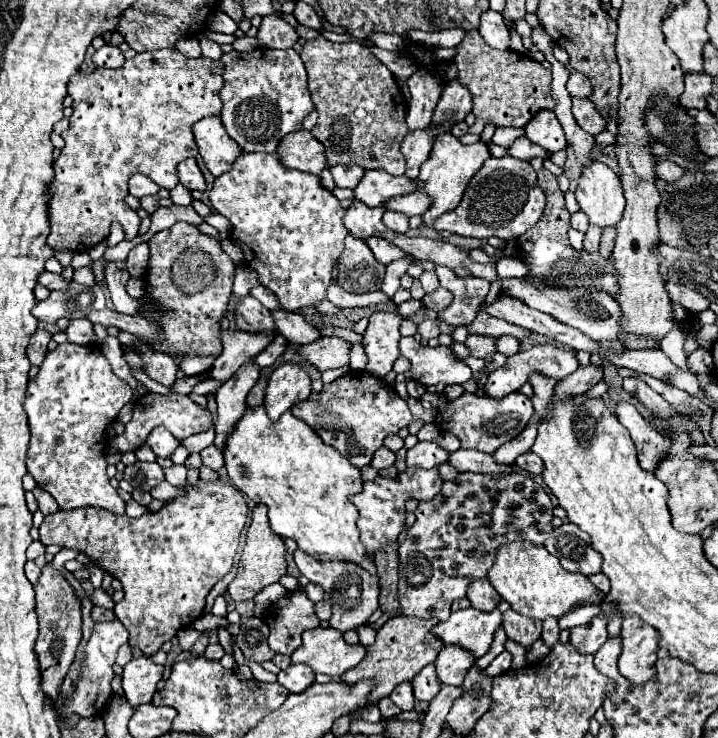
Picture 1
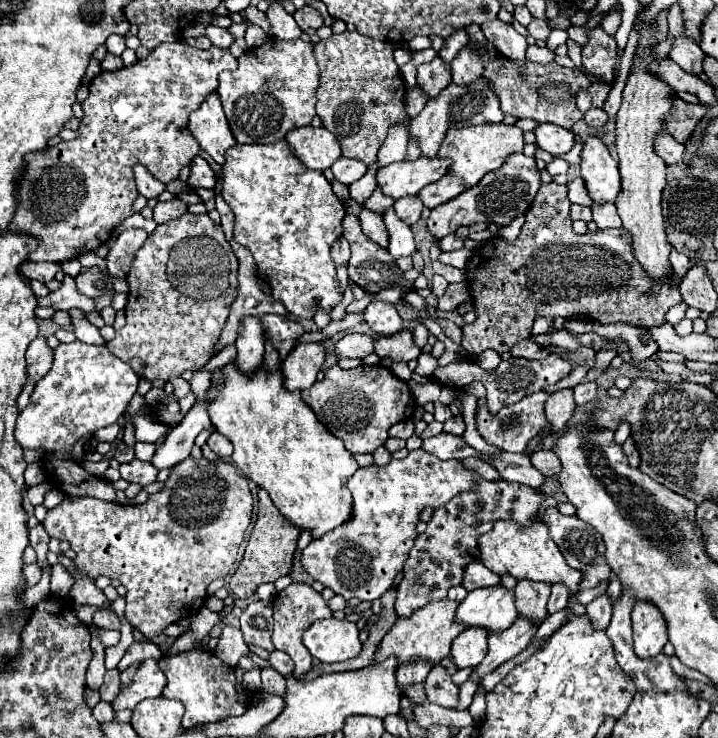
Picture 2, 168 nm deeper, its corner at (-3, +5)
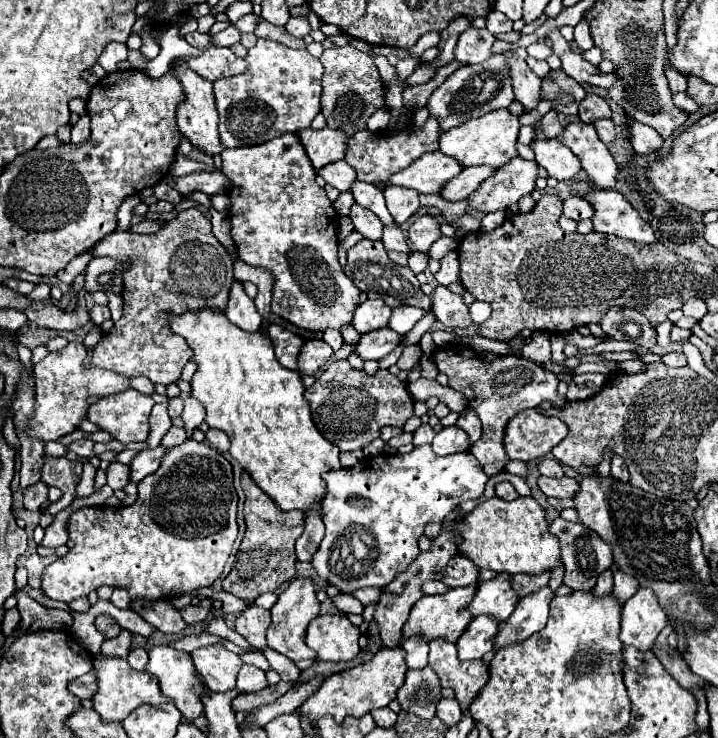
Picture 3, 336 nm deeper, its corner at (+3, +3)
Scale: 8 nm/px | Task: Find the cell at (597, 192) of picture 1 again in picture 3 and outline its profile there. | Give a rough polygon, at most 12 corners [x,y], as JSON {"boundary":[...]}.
{"boundary":[[572,121],[560,141],[590,183],[612,189],[620,167],[592,125]]}

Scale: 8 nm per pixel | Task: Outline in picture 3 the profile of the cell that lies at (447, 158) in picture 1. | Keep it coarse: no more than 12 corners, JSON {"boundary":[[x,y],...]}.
{"boundary":[[486,113],[440,135],[462,167],[518,155],[518,117]]}

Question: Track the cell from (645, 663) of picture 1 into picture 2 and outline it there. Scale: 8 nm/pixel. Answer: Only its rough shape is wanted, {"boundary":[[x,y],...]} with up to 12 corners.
{"boundary":[[652,603],[634,605],[632,639],[642,659],[662,653],[666,619]]}

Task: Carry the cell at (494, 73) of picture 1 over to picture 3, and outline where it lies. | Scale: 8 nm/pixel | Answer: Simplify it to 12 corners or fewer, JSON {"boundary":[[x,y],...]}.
{"boundary":[[562,69],[542,79],[540,99],[566,117],[586,91]]}

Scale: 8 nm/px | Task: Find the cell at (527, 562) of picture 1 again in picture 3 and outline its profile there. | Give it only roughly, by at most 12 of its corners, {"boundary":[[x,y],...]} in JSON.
{"boundary":[[492,497],[464,517],[460,553],[480,569],[560,565],[532,497]]}

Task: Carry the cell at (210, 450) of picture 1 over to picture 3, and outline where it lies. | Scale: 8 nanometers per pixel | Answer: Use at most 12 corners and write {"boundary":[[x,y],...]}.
{"boundary":[[210,429],[206,441],[210,447],[228,451],[230,447],[228,435]]}

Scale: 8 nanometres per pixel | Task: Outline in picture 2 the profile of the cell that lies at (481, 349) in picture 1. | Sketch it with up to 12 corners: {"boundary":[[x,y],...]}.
{"boundary":[[566,185],[466,265],[470,355],[532,323],[658,327],[682,303],[626,229],[578,235]]}

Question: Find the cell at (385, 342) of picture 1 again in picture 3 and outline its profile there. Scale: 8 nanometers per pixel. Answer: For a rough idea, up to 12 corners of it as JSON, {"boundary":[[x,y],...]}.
{"boundary":[[382,299],[356,307],[352,325],[368,333],[388,325],[392,309]]}

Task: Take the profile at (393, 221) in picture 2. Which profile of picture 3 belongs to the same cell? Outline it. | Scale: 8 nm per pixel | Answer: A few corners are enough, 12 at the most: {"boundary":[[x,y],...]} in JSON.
{"boundary":[[356,181],[352,195],[388,227],[394,225],[384,195],[372,183]]}

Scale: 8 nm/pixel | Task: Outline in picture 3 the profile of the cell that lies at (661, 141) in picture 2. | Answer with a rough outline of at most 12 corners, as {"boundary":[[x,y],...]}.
{"boundary":[[638,121],[630,125],[630,141],[638,155],[656,155],[664,139]]}

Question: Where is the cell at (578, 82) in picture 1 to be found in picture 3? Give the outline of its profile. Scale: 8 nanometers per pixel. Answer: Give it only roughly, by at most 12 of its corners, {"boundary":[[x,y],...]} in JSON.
{"boundary":[[588,93],[580,101],[584,123],[608,119],[610,107],[600,95]]}

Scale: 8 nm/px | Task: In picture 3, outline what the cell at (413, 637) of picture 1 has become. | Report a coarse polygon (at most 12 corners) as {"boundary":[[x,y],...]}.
{"boundary":[[476,585],[424,595],[402,641],[420,635],[458,641],[472,617],[464,605]]}

